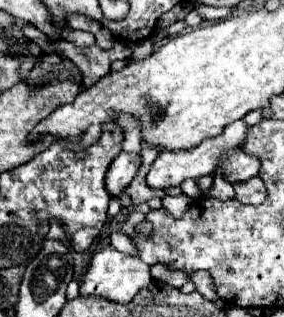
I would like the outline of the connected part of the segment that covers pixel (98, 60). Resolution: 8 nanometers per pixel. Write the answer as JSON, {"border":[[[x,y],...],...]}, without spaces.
{"border":[[[32,25],[23,27],[23,33],[25,33],[27,39],[36,43],[41,50],[56,51],[75,63],[83,75],[85,89],[107,75],[113,61],[130,59],[132,55],[132,46],[121,43],[122,41],[116,41],[109,50],[103,50],[97,45],[82,49],[65,39],[49,41],[45,34]]]}

